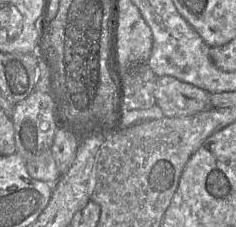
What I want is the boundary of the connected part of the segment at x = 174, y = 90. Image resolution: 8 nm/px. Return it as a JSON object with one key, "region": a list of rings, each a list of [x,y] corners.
{"region":[[[172,76],[157,78],[154,91],[156,105],[166,117],[187,117],[213,108],[210,93]]]}

